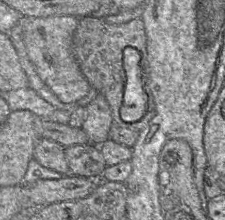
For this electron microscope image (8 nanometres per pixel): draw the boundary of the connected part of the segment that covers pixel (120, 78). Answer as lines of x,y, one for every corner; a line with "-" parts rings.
86,16
79,18
78,27
73,37
73,52
83,75
91,87
102,94
109,104
112,113
113,124
124,127
131,123
125,123
121,119
120,108
123,103
126,75
123,68
123,50
133,47
141,54
141,65
143,68
143,87
146,95
150,89
146,81
146,34
142,20
139,18
126,23
115,25
107,23
104,18

